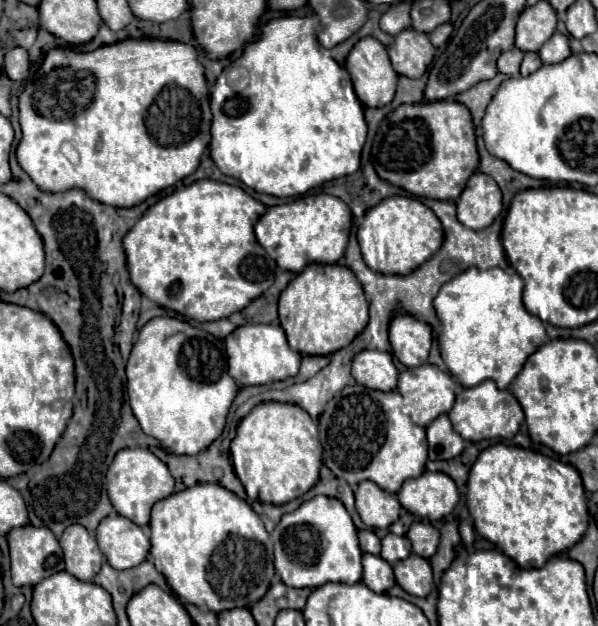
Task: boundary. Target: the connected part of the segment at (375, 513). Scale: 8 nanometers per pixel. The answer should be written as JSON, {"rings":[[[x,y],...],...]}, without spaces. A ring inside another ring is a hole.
{"rings":[[[364,480],[356,490],[356,510],[370,528],[388,528],[398,520],[400,502],[394,494],[384,492],[378,484]]]}

